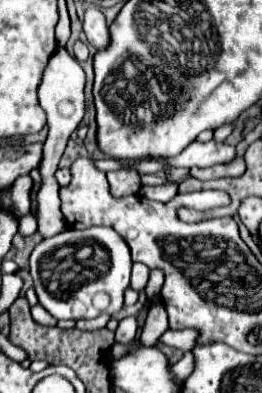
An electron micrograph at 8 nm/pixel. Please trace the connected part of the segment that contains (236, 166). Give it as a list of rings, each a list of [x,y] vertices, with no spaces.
[[[236,157],[234,161],[226,165],[214,165],[206,169],[190,169],[190,175],[196,179],[220,179],[220,177],[240,177],[244,173],[246,165],[242,157]]]

